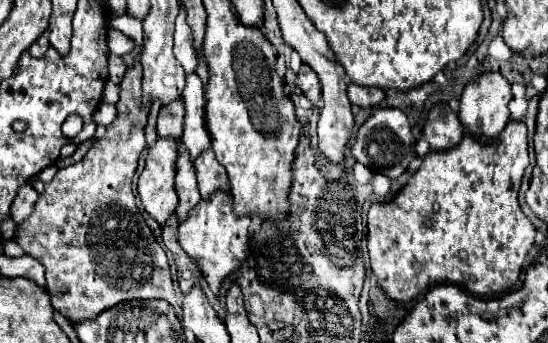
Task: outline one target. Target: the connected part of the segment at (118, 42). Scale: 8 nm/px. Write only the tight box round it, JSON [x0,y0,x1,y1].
[108,31,134,55]

